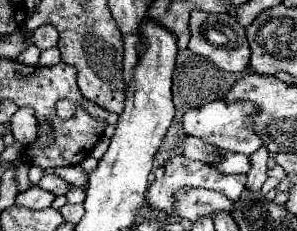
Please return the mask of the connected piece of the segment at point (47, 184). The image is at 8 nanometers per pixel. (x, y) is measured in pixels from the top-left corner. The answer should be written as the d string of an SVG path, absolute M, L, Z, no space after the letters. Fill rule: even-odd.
M44 174L44 176L40 178L40 182L34 184L34 186L42 188L42 190L48 190L48 192L52 192L54 196L66 194L66 190L68 190L68 182L64 182L64 180L58 178L56 174Z

